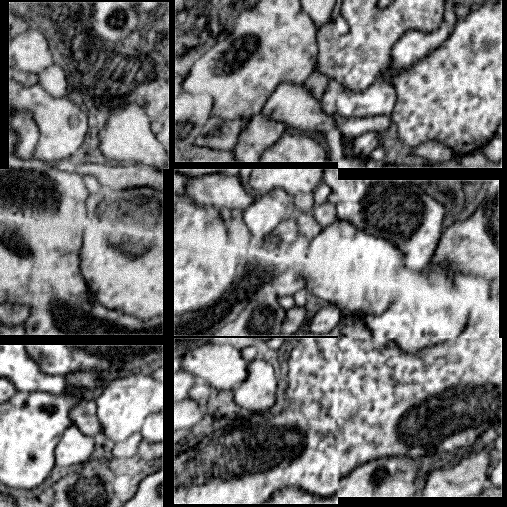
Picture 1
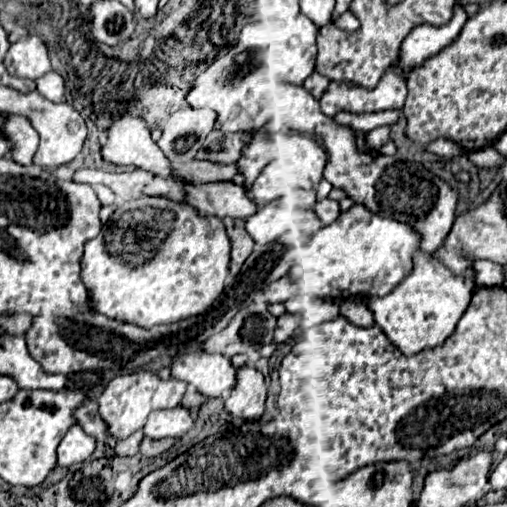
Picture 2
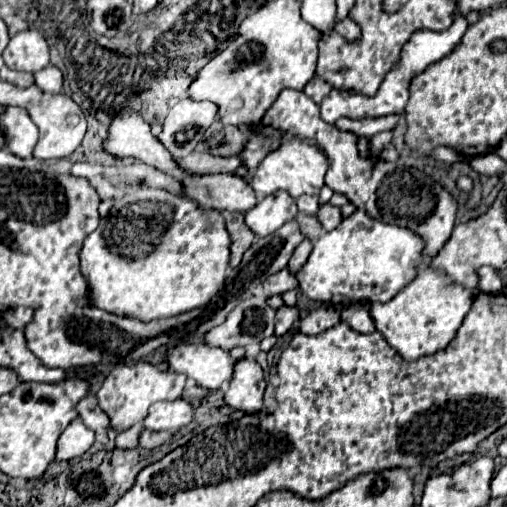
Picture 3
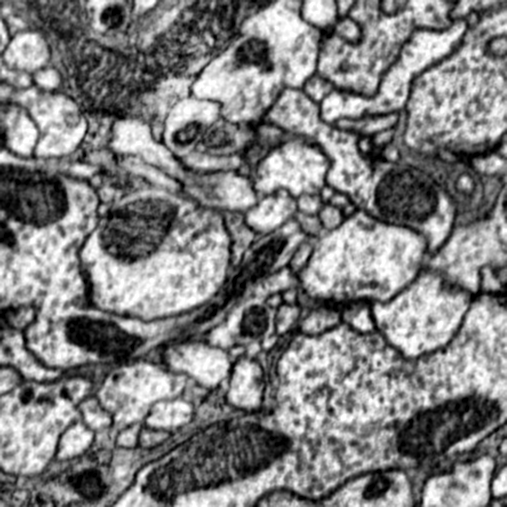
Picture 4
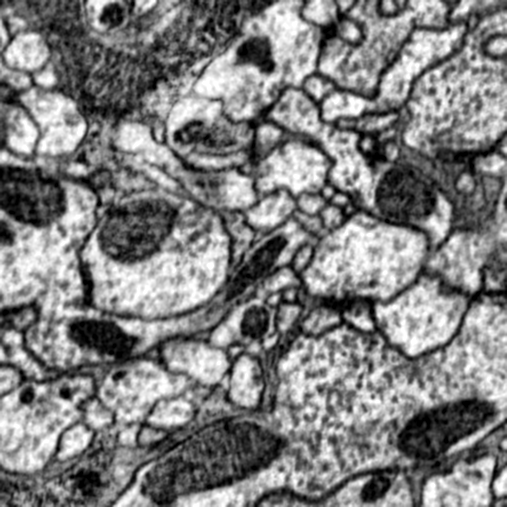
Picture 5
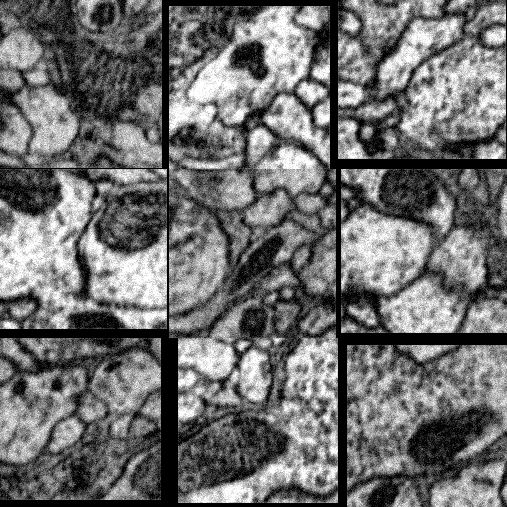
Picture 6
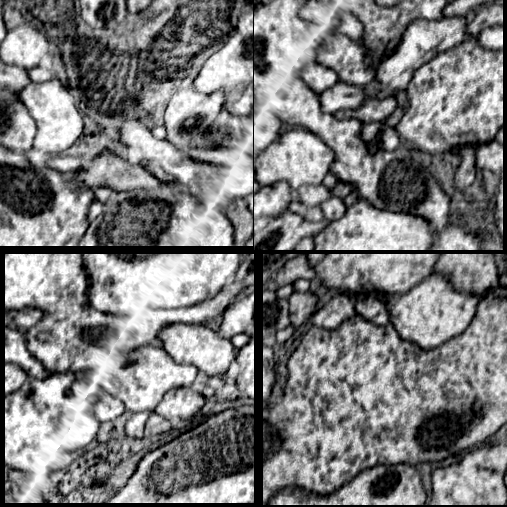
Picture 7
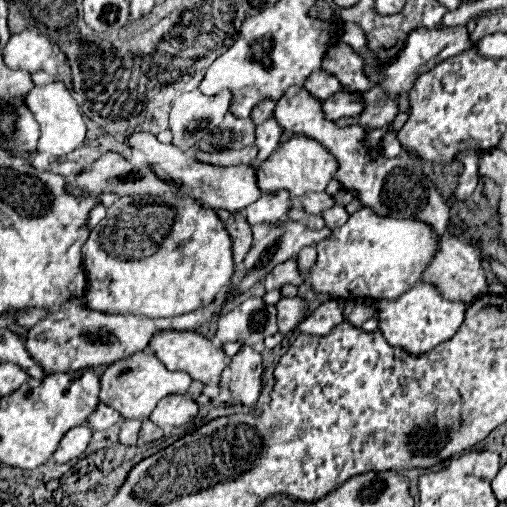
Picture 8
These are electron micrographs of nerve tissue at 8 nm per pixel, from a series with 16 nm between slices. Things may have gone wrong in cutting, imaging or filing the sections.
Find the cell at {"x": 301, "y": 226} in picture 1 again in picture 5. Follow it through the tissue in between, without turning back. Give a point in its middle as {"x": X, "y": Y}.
{"x": 314, "y": 224}

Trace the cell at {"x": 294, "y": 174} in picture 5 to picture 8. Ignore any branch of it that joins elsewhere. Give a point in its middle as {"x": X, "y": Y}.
{"x": 300, "y": 166}

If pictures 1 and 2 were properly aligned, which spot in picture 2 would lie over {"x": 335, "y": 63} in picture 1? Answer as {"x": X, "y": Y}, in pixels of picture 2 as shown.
{"x": 334, "y": 65}

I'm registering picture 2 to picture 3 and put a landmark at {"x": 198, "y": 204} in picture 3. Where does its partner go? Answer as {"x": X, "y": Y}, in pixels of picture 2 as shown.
{"x": 199, "y": 210}

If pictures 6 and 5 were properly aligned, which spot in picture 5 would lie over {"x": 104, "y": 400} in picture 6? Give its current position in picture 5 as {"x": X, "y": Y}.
{"x": 112, "y": 408}

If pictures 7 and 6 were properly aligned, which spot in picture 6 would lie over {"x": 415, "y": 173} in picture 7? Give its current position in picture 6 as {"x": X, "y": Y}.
{"x": 419, "y": 176}

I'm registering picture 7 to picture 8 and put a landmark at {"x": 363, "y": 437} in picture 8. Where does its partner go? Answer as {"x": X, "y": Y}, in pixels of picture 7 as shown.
{"x": 375, "y": 430}

